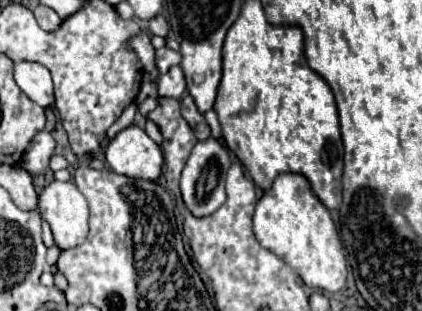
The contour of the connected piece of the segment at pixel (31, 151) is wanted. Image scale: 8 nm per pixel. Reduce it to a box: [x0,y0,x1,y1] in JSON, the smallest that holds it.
[20,130,56,174]

